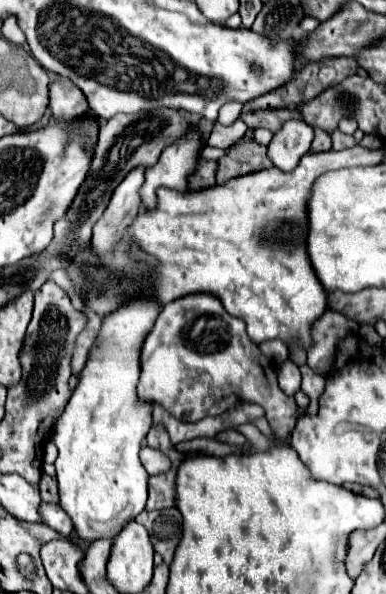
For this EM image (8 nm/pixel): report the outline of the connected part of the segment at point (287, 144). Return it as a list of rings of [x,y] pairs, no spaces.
[[[289,120],[271,140],[269,158],[279,170],[293,170],[303,154],[309,152],[313,128],[301,120]]]

